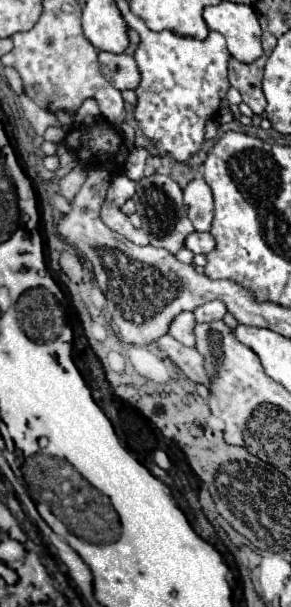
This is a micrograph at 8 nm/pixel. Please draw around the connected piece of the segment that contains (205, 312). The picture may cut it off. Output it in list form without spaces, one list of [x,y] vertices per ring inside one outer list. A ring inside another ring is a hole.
[[[216,300],[206,302],[206,304],[202,304],[202,306],[198,306],[198,308],[194,310],[196,322],[214,322],[214,320],[222,320],[224,314],[226,314],[224,304],[222,304],[222,302],[216,302]]]

